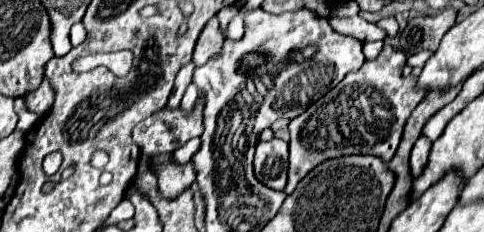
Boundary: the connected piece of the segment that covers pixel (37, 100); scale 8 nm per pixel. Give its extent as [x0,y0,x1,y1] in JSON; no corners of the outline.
[24,82,54,116]

